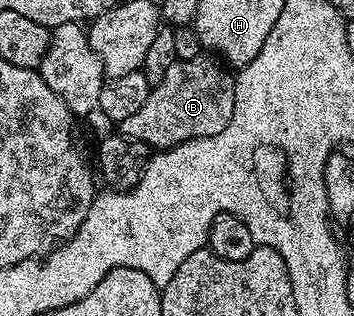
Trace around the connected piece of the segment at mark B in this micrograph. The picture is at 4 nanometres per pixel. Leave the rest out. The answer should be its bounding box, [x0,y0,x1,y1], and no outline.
[119,55,234,150]

